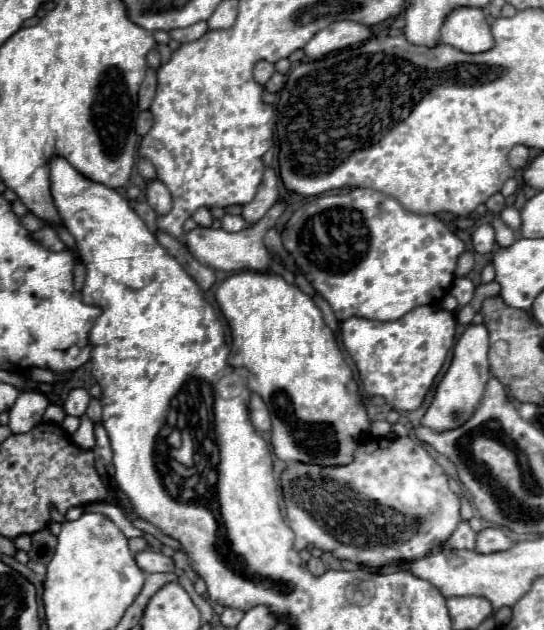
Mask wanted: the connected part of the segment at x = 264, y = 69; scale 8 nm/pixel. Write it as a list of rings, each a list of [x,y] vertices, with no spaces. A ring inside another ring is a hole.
[[[259,61],[253,69],[253,77],[259,85],[265,85],[273,73],[275,73],[275,65],[269,61]]]

